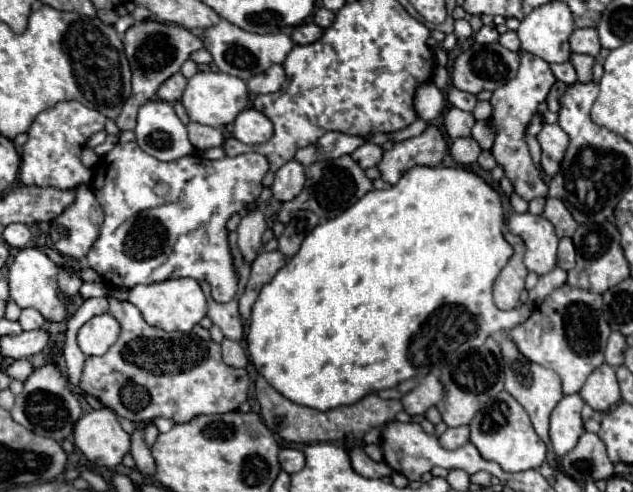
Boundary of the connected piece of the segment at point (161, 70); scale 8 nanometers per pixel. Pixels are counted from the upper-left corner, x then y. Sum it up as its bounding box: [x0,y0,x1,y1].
[115,20,203,132]

